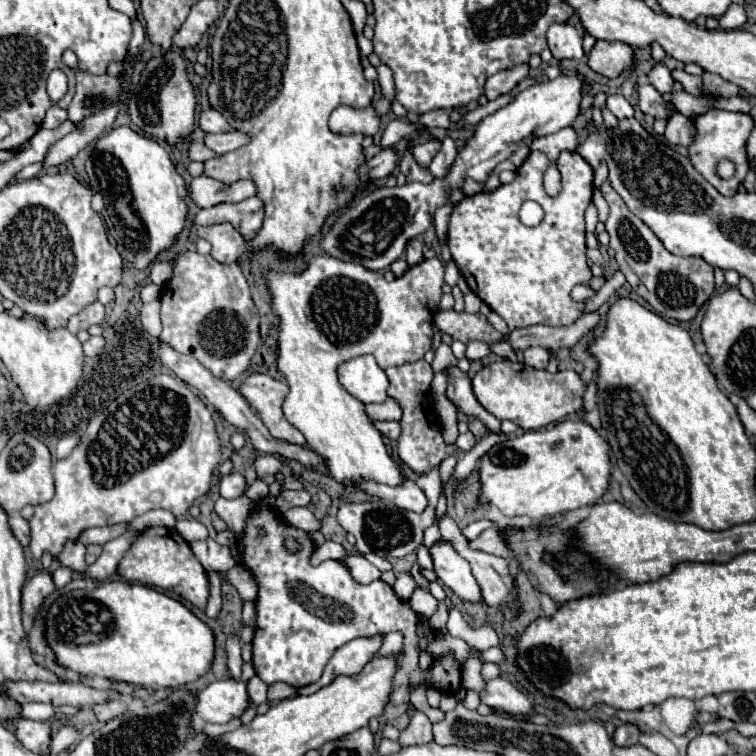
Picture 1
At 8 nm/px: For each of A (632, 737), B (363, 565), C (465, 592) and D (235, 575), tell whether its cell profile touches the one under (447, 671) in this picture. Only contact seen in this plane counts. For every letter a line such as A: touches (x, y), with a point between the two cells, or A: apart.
A: apart
B: touches (352, 576)
C: apart
D: touches (254, 578)

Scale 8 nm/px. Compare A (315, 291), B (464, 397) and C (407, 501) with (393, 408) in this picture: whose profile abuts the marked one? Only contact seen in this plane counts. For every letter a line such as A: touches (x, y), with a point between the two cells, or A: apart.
A: touches (368, 414)
B: apart
C: apart

